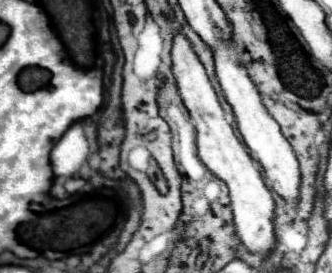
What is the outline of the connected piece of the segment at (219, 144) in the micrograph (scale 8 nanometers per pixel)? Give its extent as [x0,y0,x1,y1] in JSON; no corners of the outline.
[171,31,275,255]

